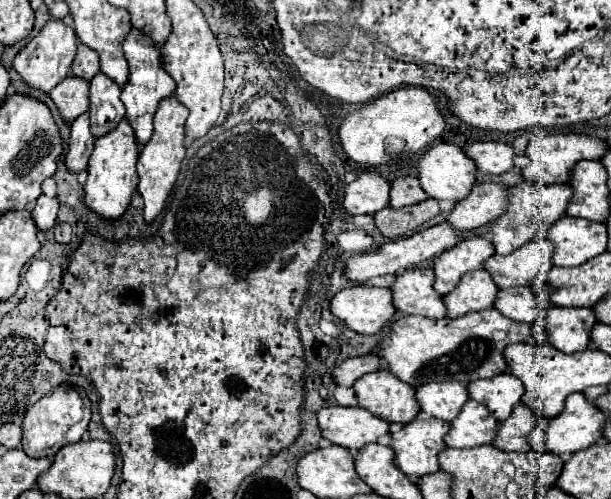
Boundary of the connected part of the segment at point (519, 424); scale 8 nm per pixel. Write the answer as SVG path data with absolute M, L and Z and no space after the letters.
M518 404L508 420L502 422L502 428L498 432L498 440L494 440L494 446L506 452L528 452L530 446L530 434L534 428L546 428L546 420L540 418L536 412L530 412L530 406Z

